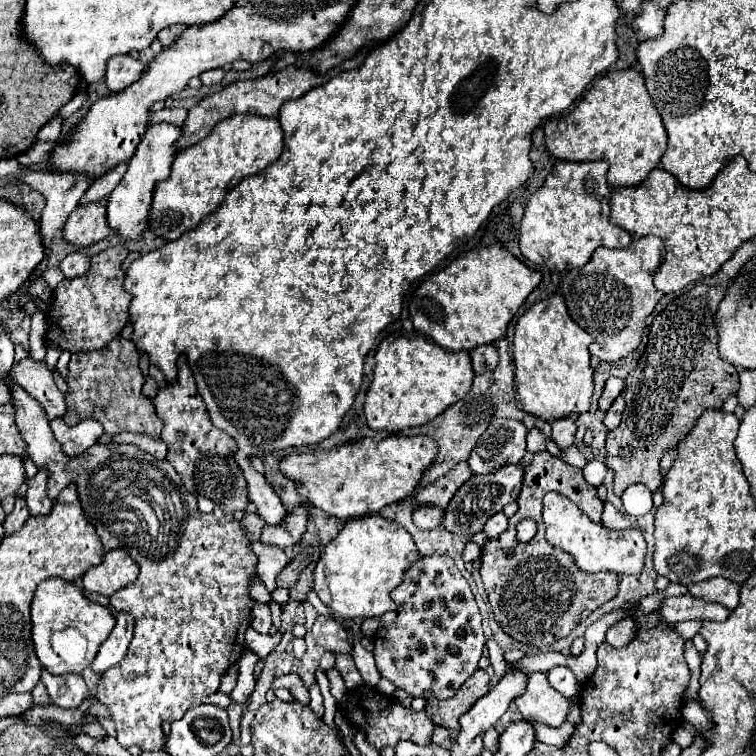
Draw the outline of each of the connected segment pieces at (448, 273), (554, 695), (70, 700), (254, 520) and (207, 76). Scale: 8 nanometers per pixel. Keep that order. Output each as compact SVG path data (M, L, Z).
M485 246L479 250L470 250L453 260L447 268L429 274L423 278L419 288L411 294L409 300L409 314L413 320L415 330L431 336L441 348L445 350L465 350L471 352L473 348L481 344L493 344L499 340L515 312L521 308L529 292L541 282L541 272L527 268L523 262L519 262L511 252L495 246Z
M541 672L529 674L525 694L513 702L527 722L541 722L549 726L561 726L569 710L569 700L561 692L553 690L547 674Z
M43 670L41 682L45 684L51 702L61 708L77 708L89 696L89 690L79 674L65 674L65 678L57 678L55 674L45 674Z
M245 514L243 520L241 520L241 528L249 536L249 540L257 540L263 526L265 526L265 522L257 514Z
M217 68L217 70L207 70L205 74L201 74L201 82L203 86L213 86L213 84L219 84L221 78L225 76L225 70L223 68Z

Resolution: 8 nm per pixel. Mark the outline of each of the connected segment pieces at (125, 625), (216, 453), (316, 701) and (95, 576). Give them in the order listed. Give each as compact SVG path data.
M115 612L117 624L113 628L113 632L109 634L109 638L101 644L95 660L91 662L91 668L97 674L103 674L107 668L119 664L123 660L123 656L127 654L127 646L133 638L133 616L129 612Z
M181 354L181 358L177 360L175 382L165 382L165 386L157 390L153 406L157 410L157 416L165 424L161 440L169 448L167 460L181 476L185 490L197 496L199 510L201 512L213 512L215 508L221 508L225 512L245 510L245 506L249 504L247 482L243 470L237 466L237 460L233 458L233 446L237 444L233 442L233 438L229 438L229 434L225 434L223 430L215 428L209 422L205 402L197 394L193 372L187 364L185 354Z
M317 684L311 688L311 704L309 704L309 706L311 706L311 710L315 712L317 718L323 716L323 696L321 696Z
M109 550L101 564L89 568L83 574L81 582L87 592L97 592L111 596L113 592L125 588L129 582L135 582L139 576L139 566L125 550Z

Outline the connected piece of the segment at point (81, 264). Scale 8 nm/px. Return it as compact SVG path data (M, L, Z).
M71 252L59 266L59 270L65 274L65 278L77 278L83 276L89 270L89 256L81 252Z

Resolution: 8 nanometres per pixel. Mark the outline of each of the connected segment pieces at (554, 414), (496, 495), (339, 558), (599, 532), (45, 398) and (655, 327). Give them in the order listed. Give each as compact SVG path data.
M559 292L535 302L515 324L515 400L517 406L545 422L569 414L587 412L593 396L593 370L589 364L589 344L593 336L569 318L565 298Z
M503 466L501 470L493 472L493 474L473 474L453 496L453 500L447 504L445 508L445 520L443 526L447 530L453 530L455 534L475 534L479 532L485 522L503 510L503 506L507 506L509 502L517 500L521 486L523 486L523 466Z
M379 514L345 522L341 532L325 544L315 566L313 590L333 614L341 618L375 618L393 610L391 590L401 584L403 572L419 560L411 534Z
M549 492L543 498L543 524L547 530L547 540L569 552L577 566L585 572L615 572L619 576L633 574L639 576L645 566L645 554L647 544L639 530L627 528L627 530L609 530L603 524L593 522L583 510L579 510L569 498Z
M27 356L21 362L13 364L9 378L13 378L13 382L23 386L23 390L29 392L31 398L35 398L45 408L49 420L53 420L55 416L63 416L65 398L63 392L59 392L59 388L55 386L47 362L37 362L31 356Z
M697 284L677 296L653 318L649 340L635 370L625 380L625 410L621 424L607 432L605 464L615 472L613 492L621 496L631 484L645 484L651 492L661 488L659 460L677 446L695 420L707 408L721 408L731 392L737 392L737 368L717 352L713 316L725 290Z

